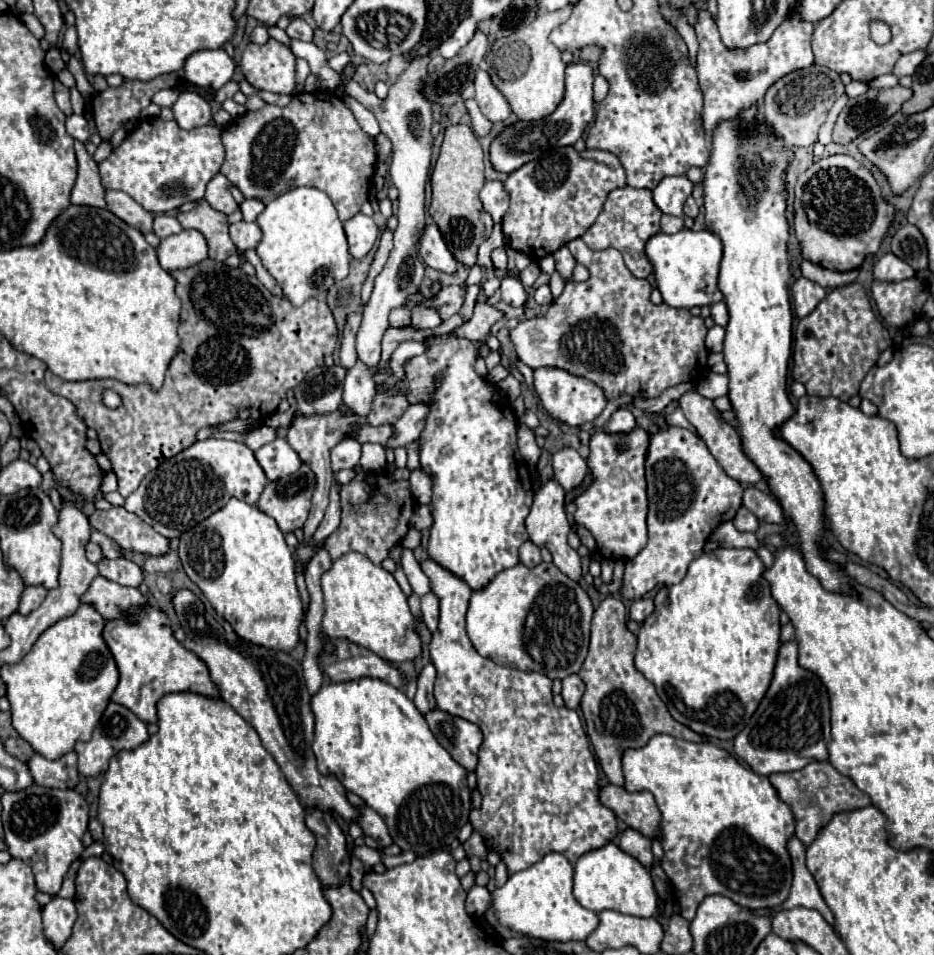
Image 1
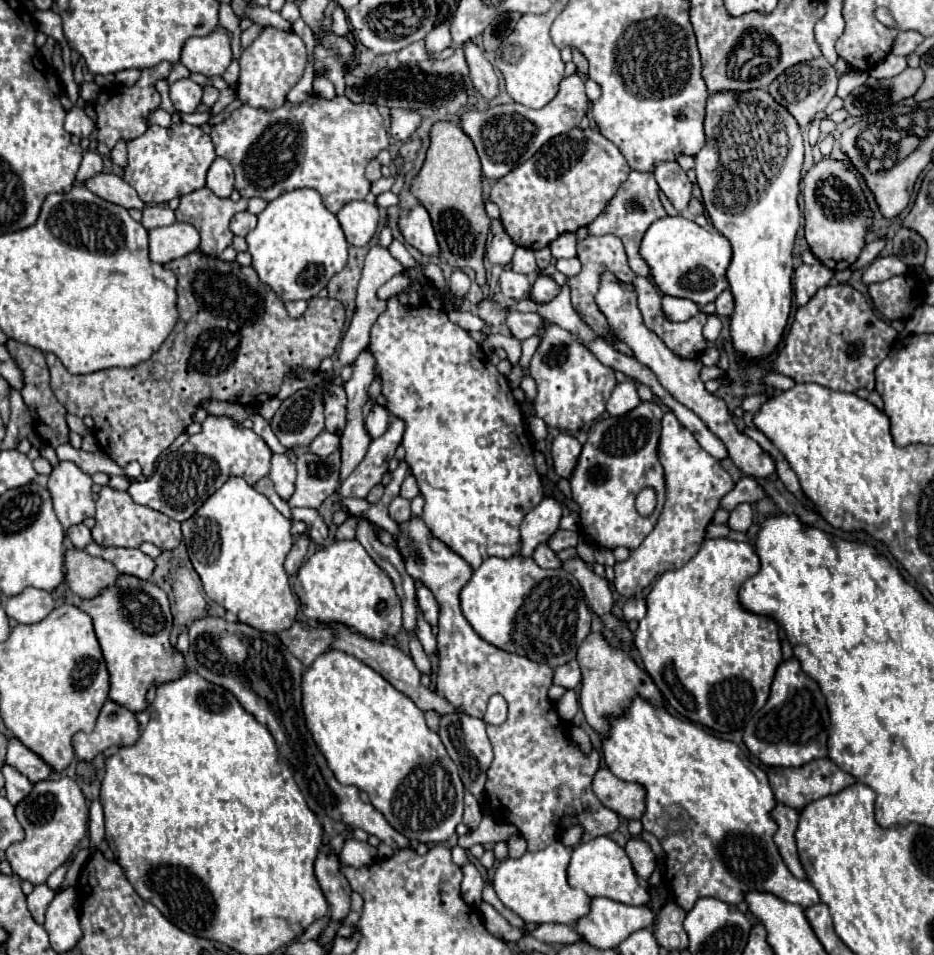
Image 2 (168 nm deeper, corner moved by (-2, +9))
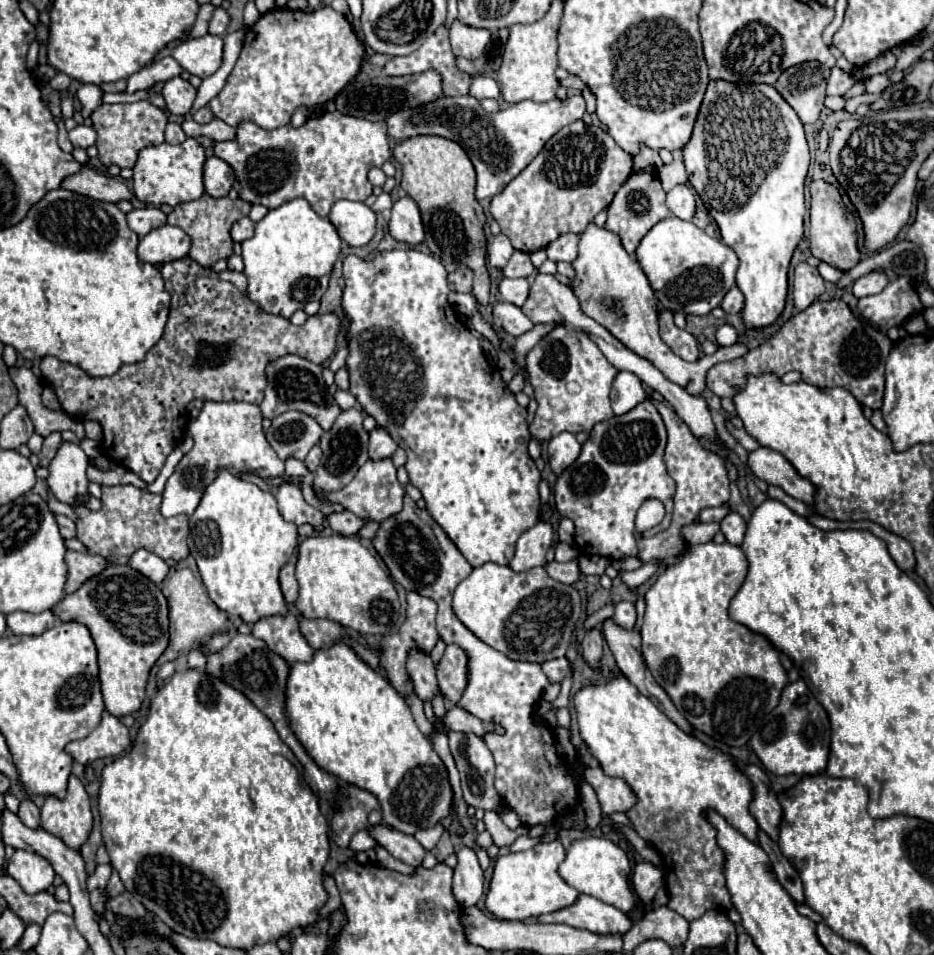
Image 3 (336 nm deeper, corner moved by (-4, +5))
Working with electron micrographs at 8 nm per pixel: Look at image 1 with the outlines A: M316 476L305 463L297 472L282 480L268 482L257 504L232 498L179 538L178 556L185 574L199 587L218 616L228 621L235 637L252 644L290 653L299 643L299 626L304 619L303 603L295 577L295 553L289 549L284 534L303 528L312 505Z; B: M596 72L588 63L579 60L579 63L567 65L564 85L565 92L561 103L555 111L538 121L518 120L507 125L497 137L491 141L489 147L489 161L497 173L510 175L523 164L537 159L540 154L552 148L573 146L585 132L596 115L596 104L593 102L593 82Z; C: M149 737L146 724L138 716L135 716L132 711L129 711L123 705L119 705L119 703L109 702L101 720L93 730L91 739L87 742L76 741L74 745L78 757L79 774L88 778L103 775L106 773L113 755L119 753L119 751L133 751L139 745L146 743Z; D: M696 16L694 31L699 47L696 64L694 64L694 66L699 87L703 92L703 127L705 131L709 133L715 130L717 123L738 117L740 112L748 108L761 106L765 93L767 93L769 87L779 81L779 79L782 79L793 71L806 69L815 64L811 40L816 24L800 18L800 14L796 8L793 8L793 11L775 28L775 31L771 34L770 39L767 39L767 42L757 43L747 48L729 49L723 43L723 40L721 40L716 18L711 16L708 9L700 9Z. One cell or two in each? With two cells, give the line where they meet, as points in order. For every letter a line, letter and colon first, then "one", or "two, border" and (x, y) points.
A: two, border (256, 506), (274, 520), (283, 534)
B: one
C: one
D: one

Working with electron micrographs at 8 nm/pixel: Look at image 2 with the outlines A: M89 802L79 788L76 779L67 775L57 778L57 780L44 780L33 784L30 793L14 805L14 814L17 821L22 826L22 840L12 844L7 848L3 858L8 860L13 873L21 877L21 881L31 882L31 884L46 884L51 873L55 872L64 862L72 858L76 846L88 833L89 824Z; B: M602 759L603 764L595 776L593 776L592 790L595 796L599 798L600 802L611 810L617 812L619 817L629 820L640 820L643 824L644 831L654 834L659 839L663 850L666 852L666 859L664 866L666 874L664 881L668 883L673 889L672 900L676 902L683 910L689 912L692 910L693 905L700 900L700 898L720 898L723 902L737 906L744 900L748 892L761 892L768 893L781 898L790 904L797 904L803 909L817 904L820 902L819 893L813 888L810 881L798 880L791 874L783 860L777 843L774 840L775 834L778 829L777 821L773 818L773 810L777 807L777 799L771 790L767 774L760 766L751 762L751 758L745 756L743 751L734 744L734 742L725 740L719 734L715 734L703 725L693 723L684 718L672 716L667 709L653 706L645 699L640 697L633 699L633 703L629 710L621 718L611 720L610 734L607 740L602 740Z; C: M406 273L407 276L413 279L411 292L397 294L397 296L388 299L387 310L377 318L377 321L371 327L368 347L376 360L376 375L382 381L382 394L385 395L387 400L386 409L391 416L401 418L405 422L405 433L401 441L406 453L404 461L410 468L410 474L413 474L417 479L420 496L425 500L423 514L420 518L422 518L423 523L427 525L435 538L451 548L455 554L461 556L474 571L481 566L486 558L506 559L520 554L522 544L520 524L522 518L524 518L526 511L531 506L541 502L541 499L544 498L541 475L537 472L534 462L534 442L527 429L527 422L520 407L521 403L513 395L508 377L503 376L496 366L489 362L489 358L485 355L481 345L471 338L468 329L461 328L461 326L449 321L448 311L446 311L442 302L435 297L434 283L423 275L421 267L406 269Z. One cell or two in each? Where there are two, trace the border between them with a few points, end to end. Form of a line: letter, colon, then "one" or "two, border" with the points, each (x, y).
A: one
B: two, border (604, 764), (620, 779), (638, 782), (644, 788), (645, 808), (640, 820)
C: one

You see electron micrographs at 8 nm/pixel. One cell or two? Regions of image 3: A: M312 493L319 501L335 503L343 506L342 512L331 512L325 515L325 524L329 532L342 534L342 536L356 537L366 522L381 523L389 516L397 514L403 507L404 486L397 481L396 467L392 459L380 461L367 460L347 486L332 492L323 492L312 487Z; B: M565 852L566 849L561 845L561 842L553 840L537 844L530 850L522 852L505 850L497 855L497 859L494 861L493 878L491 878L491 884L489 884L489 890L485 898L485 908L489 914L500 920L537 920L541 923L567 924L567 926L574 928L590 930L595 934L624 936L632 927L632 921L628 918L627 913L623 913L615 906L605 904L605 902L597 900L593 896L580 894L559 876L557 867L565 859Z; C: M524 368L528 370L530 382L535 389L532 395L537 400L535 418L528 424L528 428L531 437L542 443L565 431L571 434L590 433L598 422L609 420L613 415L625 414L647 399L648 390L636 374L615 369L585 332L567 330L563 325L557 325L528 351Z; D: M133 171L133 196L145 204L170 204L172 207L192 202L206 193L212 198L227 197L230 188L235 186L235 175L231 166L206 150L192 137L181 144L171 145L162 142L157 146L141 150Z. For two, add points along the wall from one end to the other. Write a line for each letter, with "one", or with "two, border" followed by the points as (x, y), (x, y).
A: two, border (344, 509), (355, 515), (366, 521)
B: two, border (579, 893), (569, 905), (542, 913), (537, 919)
C: two, border (618, 371), (612, 380), (609, 390), (610, 408), (613, 414)
D: two, border (210, 151), (202, 164), (202, 182), (205, 192)

